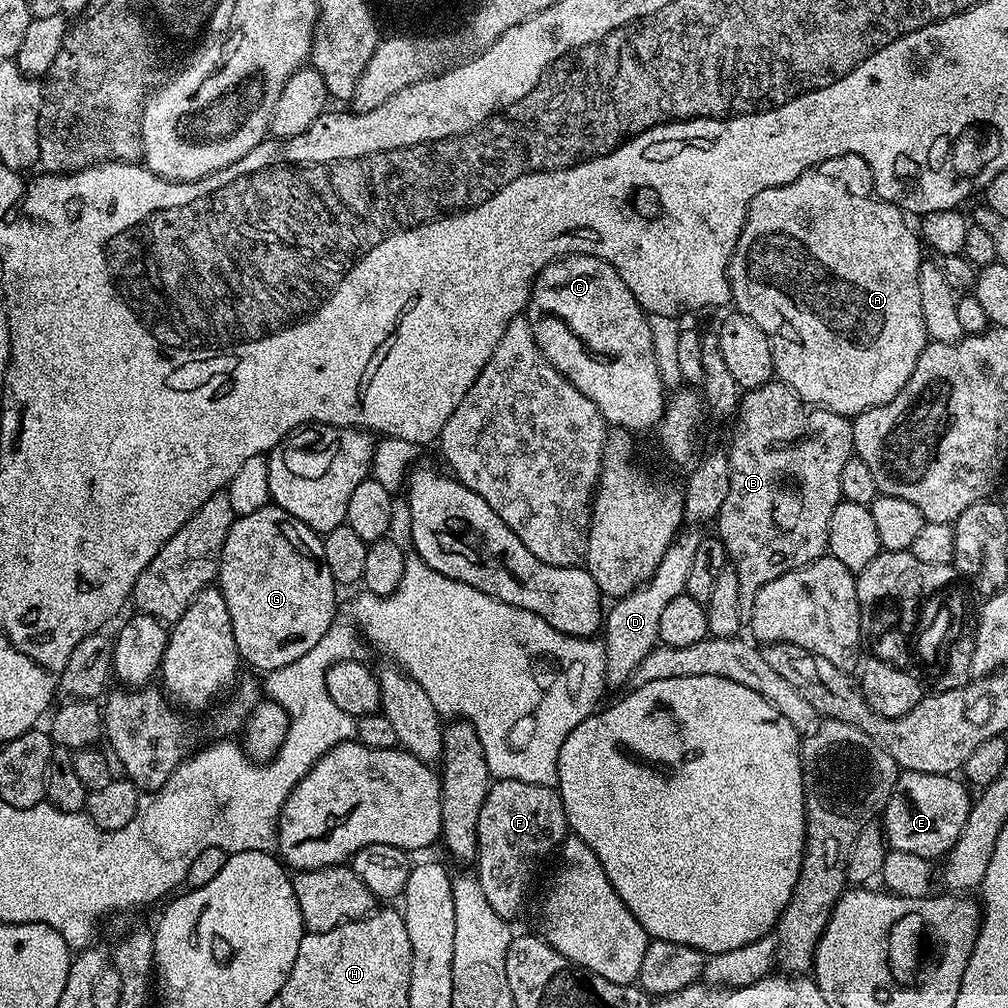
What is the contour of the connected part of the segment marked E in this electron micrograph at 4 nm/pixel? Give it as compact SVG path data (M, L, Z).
M901 771L897 775L894 790L882 813L884 839L888 841L889 849L906 850L906 854L918 854L930 861L935 861L936 856L947 857L954 842L958 842L958 834L962 834L962 826L966 826L968 812L973 806L973 801L968 800L967 790L969 791L969 789L959 779L957 779L958 781L956 779L955 775L943 776L942 774L922 774L921 772Z

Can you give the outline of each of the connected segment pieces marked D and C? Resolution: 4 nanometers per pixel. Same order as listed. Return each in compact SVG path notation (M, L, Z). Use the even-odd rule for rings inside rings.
M688 530L677 535L676 539L666 550L662 562L658 562L658 570L640 588L636 588L628 596L621 596L615 601L613 608L609 607L606 619L602 624L602 643L606 658L605 681L609 685L625 684L632 679L634 670L650 654L650 650L657 647L660 635L658 634L658 618L662 618L665 607L673 598L685 595L686 578L690 578L690 566L694 566L696 551L701 542L695 531Z
M562 256L559 260L554 260L552 263L547 264L546 267L537 274L536 283L532 285L530 308L531 311L536 311L540 316L557 316L557 318L573 332L544 332L544 324L542 321L535 319L531 321L534 342L538 342L538 350L542 350L545 358L547 358L575 388L582 390L582 394L586 394L586 398L590 398L590 402L594 402L594 406L598 406L598 410L604 415L604 419L608 421L609 425L625 429L633 434L644 432L647 428L655 429L657 425L659 425L660 420L664 416L666 389L664 387L664 380L660 377L660 371L658 370L658 358L654 358L654 341L650 338L650 326L648 325L649 313L645 312L643 306L636 301L634 294L630 294L630 286L626 286L626 282L622 282L622 278L614 266L610 266L605 260L597 256ZM575 335L584 344L576 344Z

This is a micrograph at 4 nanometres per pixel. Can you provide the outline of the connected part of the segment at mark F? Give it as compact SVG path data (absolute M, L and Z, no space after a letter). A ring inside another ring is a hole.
M517 780L493 783L486 794L486 802L482 802L482 814L478 814L474 875L494 914L509 922L515 921L515 916L524 908L524 899L540 859L550 855L555 848L557 851L569 832L564 802L556 788Z

